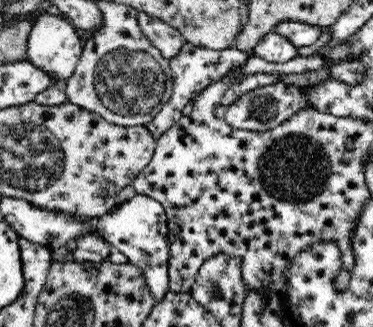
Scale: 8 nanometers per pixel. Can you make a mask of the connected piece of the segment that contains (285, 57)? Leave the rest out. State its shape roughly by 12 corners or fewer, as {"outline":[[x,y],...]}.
{"outline":[[269,31],[251,54],[274,64],[299,56],[298,48]]}

